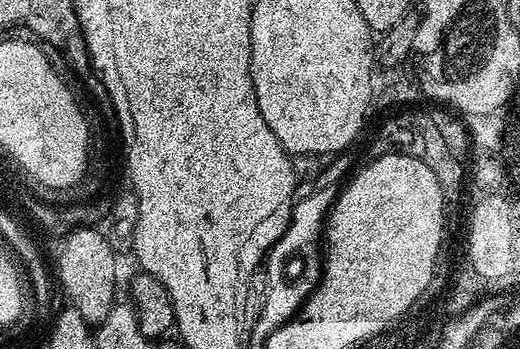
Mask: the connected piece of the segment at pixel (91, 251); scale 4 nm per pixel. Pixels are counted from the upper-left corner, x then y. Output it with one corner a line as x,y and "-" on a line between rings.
74,228
64,235
62,242
52,247
52,252
61,255
62,275
56,281
69,297
68,305
90,324
107,320
107,312
115,304
117,294
117,258
104,233
97,228

